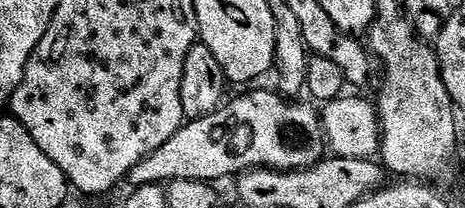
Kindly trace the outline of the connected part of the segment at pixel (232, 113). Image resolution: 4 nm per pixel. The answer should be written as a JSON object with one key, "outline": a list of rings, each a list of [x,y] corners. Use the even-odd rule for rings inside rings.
{"outline":[[[255,89],[252,93],[243,93],[226,102],[218,111],[210,113],[196,121],[187,121],[179,128],[177,135],[169,143],[161,143],[153,155],[141,159],[125,179],[131,187],[170,183],[177,179],[197,179],[219,183],[222,177],[230,173],[242,175],[249,169],[311,169],[318,161],[324,160],[328,152],[323,136],[323,118],[314,104],[302,105],[302,100],[288,99],[278,91],[270,93],[267,89]]]}

